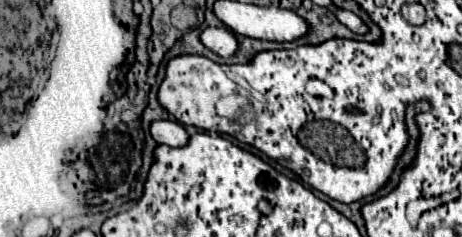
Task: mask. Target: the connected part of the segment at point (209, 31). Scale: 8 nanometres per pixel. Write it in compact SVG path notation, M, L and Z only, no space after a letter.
M206 27L200 33L200 41L204 47L208 47L220 57L230 57L236 49L236 37L226 27Z

